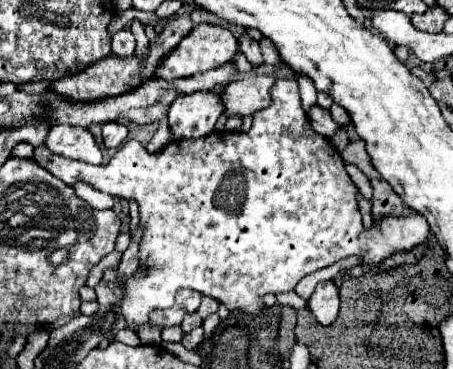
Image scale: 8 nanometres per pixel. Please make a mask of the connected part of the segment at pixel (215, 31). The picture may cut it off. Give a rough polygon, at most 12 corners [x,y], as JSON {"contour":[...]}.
{"contour":[[197,25],[157,67],[163,81],[223,67],[239,49],[229,29]]}

